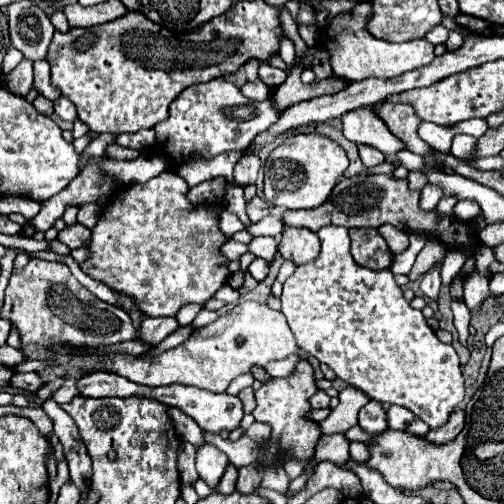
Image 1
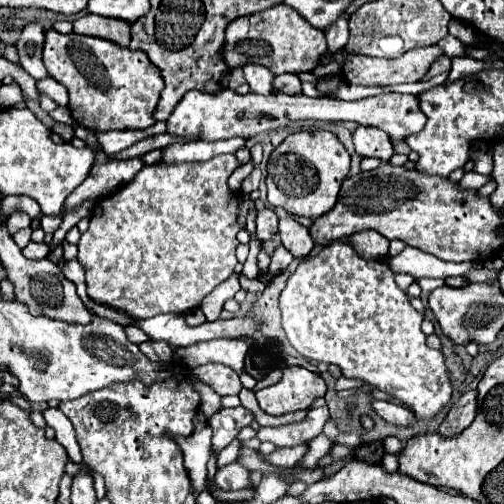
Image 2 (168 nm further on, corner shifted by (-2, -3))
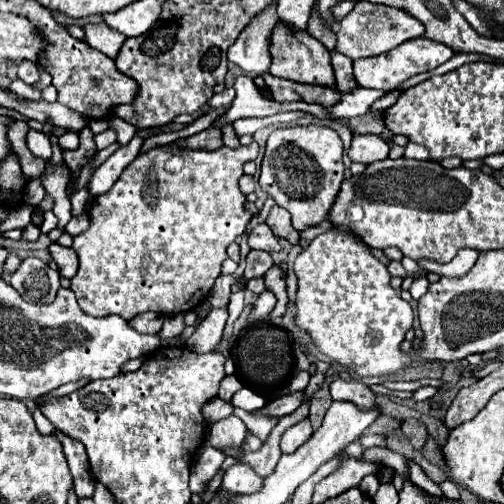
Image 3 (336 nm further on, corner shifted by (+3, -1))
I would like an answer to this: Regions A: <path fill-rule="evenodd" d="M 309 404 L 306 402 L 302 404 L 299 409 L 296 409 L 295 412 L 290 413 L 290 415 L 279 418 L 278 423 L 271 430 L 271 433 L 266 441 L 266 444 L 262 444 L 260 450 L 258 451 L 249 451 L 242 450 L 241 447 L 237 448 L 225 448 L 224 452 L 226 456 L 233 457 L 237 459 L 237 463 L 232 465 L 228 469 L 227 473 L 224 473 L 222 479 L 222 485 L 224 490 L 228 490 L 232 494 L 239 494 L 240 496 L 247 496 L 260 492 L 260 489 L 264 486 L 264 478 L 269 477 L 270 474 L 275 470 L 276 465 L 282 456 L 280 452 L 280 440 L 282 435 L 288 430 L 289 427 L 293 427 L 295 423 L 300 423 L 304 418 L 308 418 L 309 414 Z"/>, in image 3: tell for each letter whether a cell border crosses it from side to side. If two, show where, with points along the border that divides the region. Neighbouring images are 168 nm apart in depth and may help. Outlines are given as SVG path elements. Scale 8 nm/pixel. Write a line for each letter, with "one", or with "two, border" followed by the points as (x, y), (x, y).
A: two, border (237, 462), (244, 461), (263, 478)

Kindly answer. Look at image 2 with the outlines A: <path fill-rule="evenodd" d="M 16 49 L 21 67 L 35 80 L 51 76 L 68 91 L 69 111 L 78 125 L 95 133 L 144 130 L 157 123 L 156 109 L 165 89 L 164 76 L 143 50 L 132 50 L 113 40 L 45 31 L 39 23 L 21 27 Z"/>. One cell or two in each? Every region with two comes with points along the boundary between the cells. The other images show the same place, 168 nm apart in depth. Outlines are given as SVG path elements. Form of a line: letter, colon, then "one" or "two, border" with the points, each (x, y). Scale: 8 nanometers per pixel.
A: two, border (46, 31), (41, 57), (48, 75)

